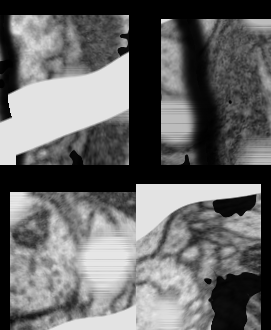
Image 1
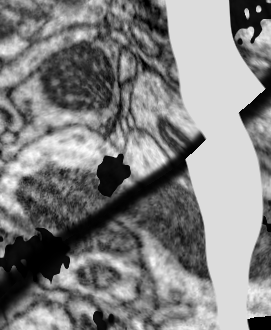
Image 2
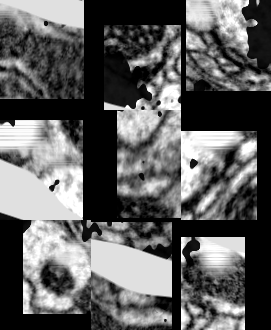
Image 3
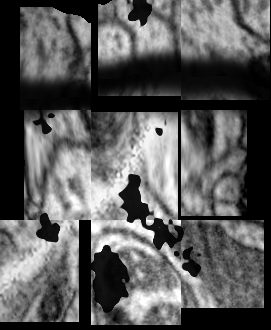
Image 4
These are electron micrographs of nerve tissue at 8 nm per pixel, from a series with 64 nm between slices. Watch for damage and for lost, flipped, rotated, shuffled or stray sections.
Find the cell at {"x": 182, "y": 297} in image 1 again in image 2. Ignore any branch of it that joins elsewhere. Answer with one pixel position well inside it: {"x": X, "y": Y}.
{"x": 96, "y": 7}

